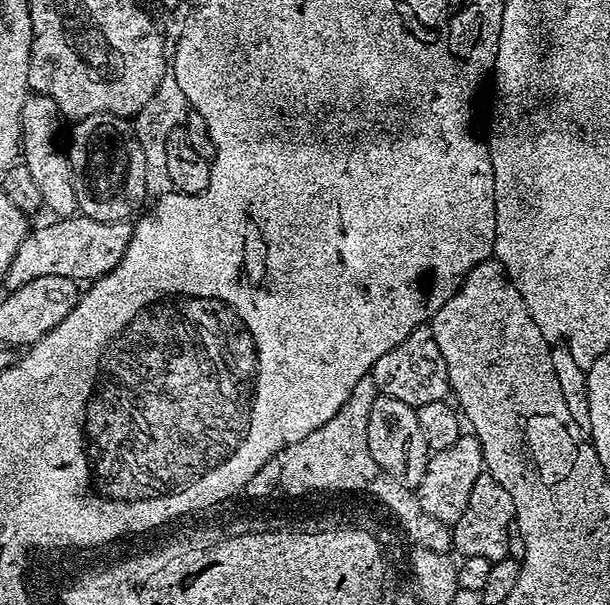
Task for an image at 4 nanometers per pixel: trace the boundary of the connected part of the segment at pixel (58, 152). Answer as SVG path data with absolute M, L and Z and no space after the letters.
M32 93L26 99L20 116L20 140L22 142L22 164L30 171L38 192L42 194L42 206L49 209L57 218L71 217L77 212L76 192L72 168L68 162L68 154L56 142L56 132L60 129L62 114L60 108L41 93Z

